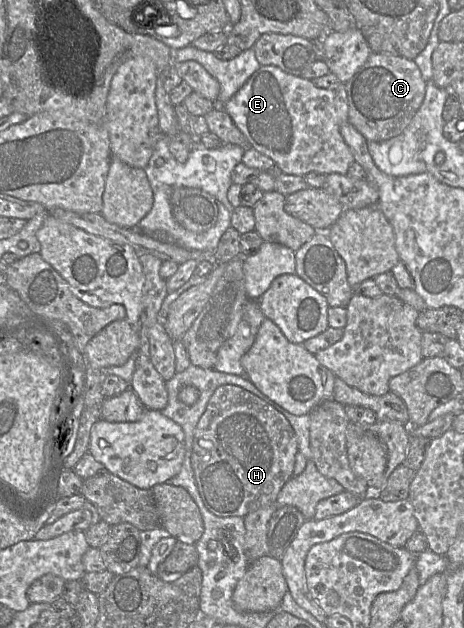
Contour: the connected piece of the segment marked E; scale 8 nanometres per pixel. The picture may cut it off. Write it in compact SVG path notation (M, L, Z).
M261 66L238 92L229 99L223 110L245 136L248 147L273 160L277 173L305 176L311 172L324 175L346 175L355 159L345 143L340 127L348 122L348 99L344 84L319 88L311 80L282 71L277 66Z

